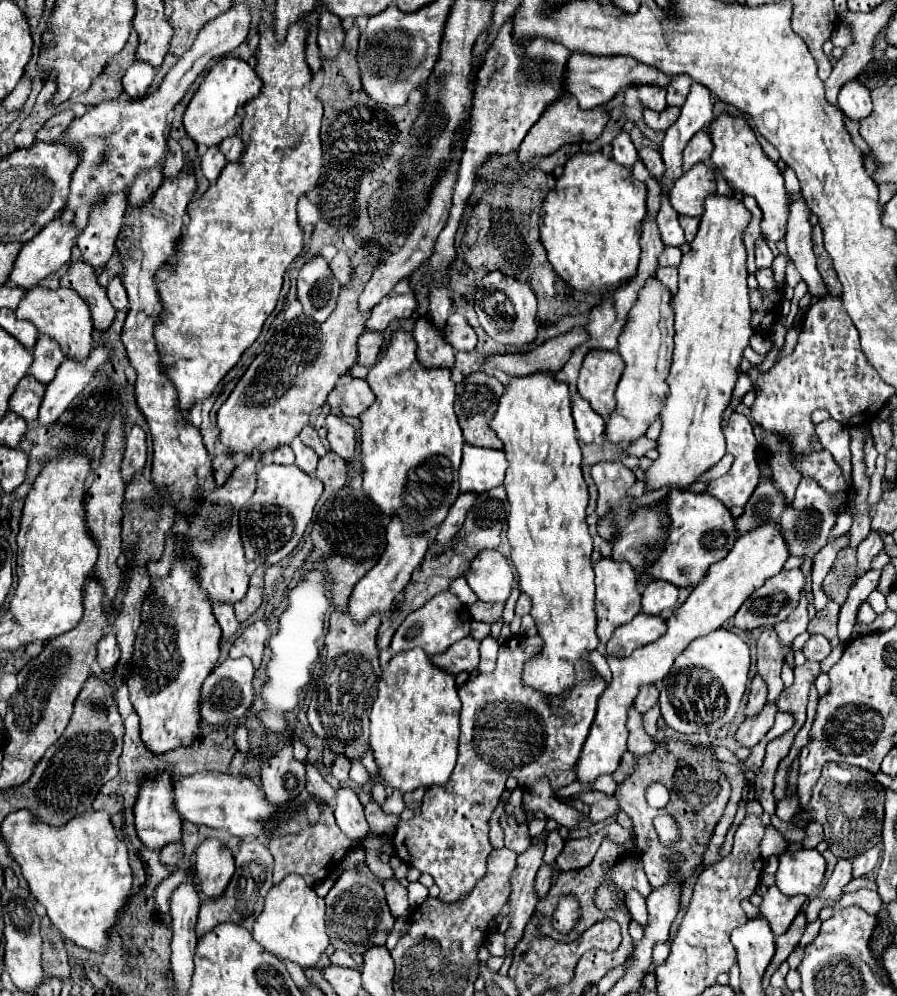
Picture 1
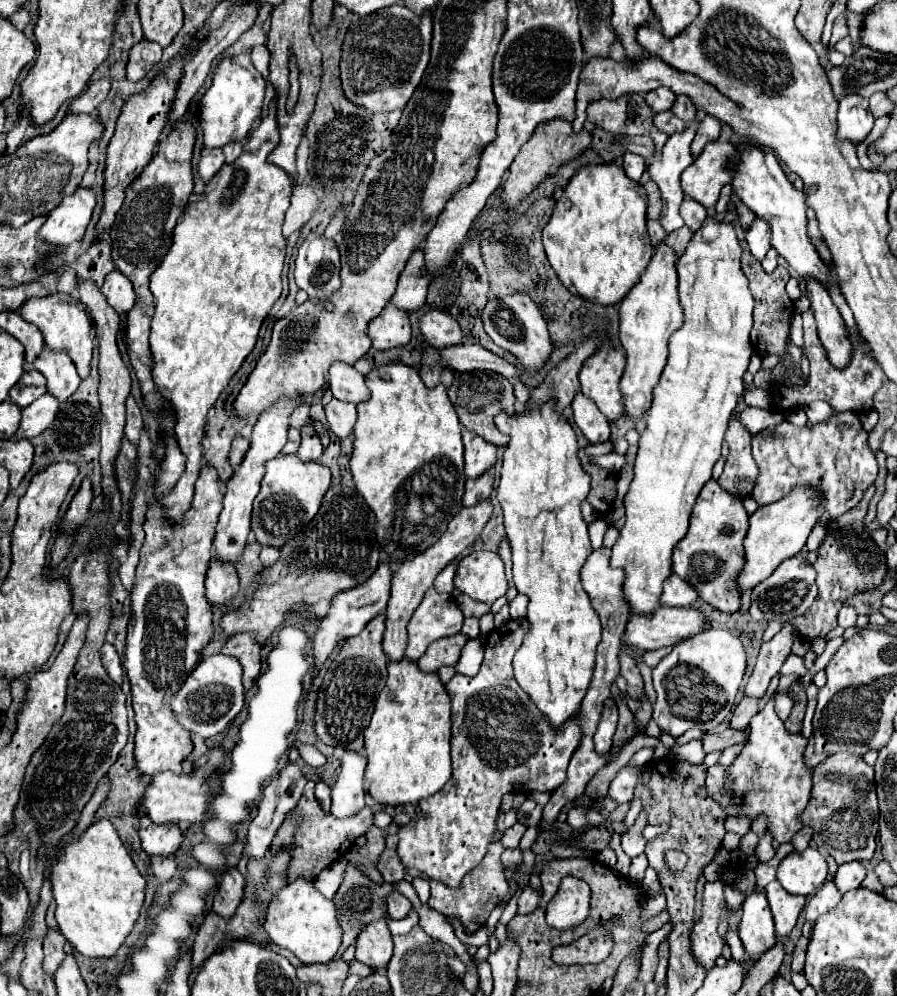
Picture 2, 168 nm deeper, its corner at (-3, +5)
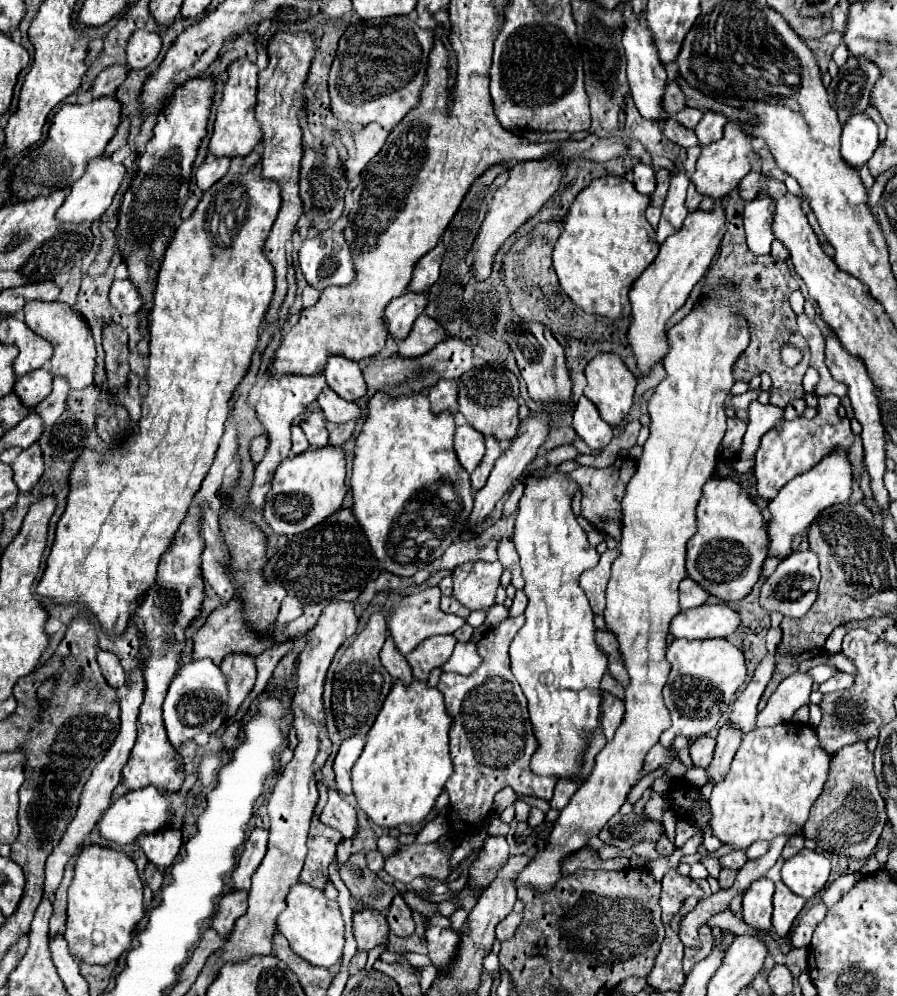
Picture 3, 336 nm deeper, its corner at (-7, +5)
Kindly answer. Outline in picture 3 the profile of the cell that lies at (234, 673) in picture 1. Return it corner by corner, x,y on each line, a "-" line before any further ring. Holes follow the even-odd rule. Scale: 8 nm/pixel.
208,658
204,660
194,660
184,664
176,676
172,678
170,686
168,686
168,694
164,698
164,726
166,726
166,734
168,740
174,748
178,748
180,744
188,742
190,738
194,738
200,732
208,732
214,734
222,728
226,716
226,700
228,696
228,688
226,688
226,678
222,674
222,670

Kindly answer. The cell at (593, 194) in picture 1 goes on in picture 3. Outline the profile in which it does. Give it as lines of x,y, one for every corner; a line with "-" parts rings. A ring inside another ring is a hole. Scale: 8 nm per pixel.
638,162
634,166
634,184
622,176
602,176
592,180
592,184
576,196
556,242
552,260
562,290
584,312
606,316
610,320
630,316
628,292
658,256
654,228
648,224
646,232
644,216
644,210
650,204
648,196
652,196
654,188
654,170

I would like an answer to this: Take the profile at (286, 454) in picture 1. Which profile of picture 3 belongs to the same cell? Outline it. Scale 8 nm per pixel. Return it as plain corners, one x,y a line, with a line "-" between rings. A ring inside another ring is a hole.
294,424
294,426
292,426
292,454
300,454
300,452
308,450
308,446
310,446
310,444
308,444
302,428

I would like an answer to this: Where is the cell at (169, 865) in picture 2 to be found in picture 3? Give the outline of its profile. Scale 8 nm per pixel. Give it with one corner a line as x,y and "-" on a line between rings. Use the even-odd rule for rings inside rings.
148,864
146,870
144,870
144,882
156,894
162,888
162,870
158,870
154,864

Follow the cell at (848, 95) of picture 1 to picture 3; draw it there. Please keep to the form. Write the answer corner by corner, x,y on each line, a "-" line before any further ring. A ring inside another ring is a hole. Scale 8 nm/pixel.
858,114
848,118
842,128
842,158
852,168
862,168
878,148
878,128
866,116

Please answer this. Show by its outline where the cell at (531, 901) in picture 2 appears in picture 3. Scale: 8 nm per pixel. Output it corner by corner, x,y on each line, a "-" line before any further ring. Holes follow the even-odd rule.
510,914
510,916
506,916
506,920
502,920
502,922
496,926
496,938
498,938
500,942
512,938
514,932
516,932
516,928
518,928
518,924
520,924
520,920
522,920
522,914

